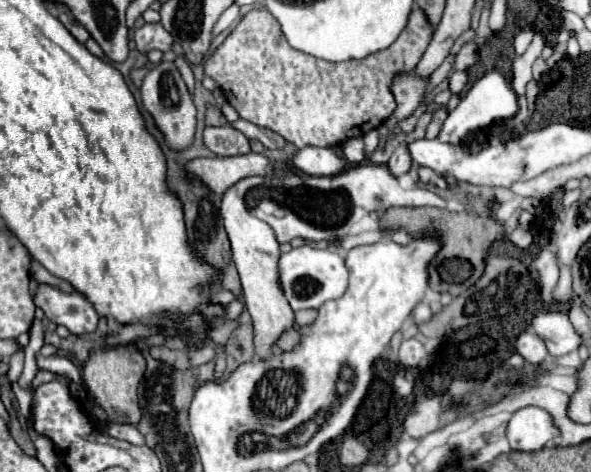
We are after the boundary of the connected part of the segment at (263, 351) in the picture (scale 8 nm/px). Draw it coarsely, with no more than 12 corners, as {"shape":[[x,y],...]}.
{"shape":[[269,175],[237,181],[219,215],[259,357],[293,309],[279,287],[275,233],[245,207]]}

